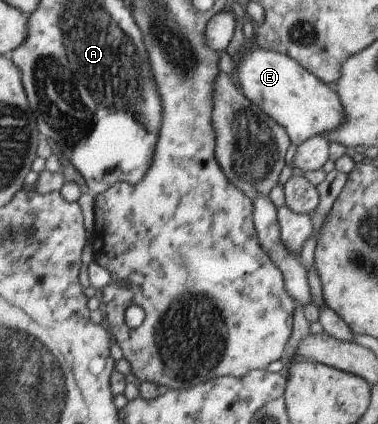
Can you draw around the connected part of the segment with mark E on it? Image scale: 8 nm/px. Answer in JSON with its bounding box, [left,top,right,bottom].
[233,46,345,147]

